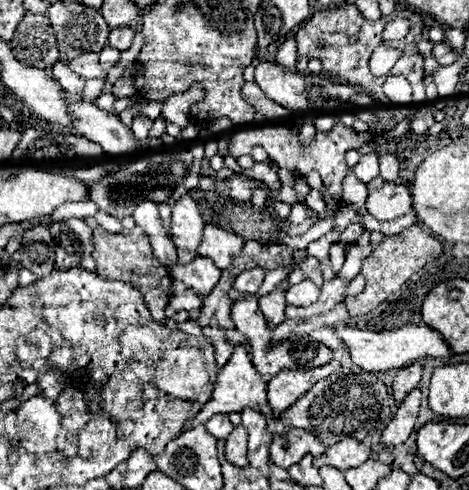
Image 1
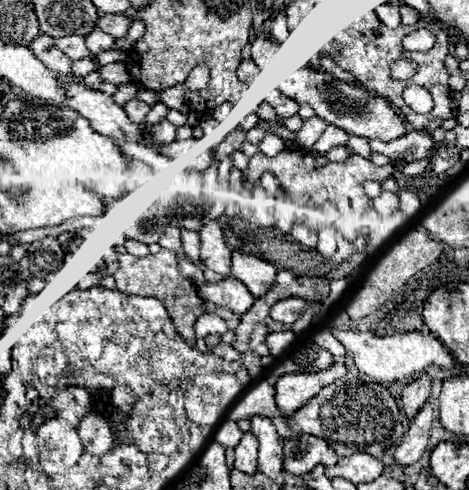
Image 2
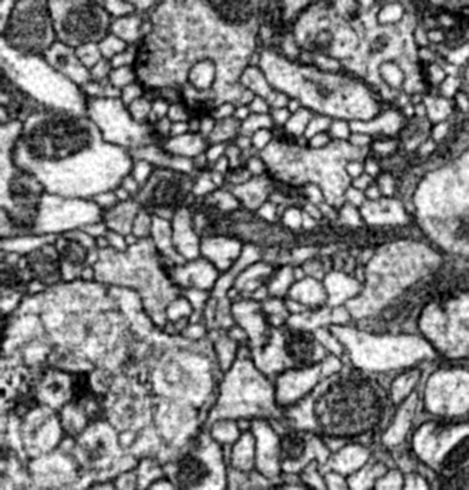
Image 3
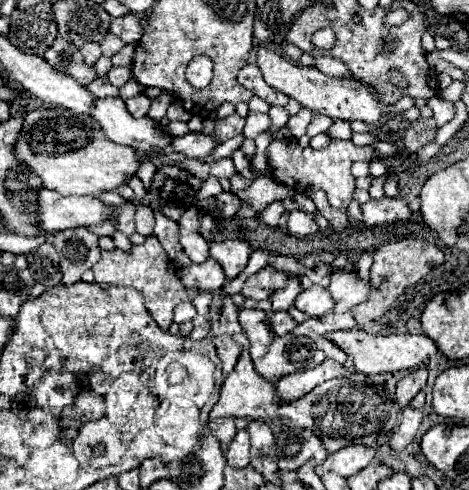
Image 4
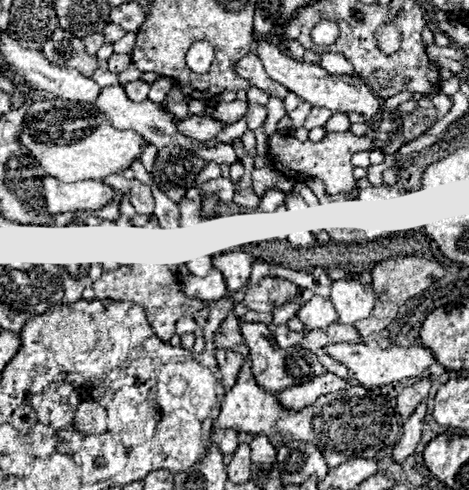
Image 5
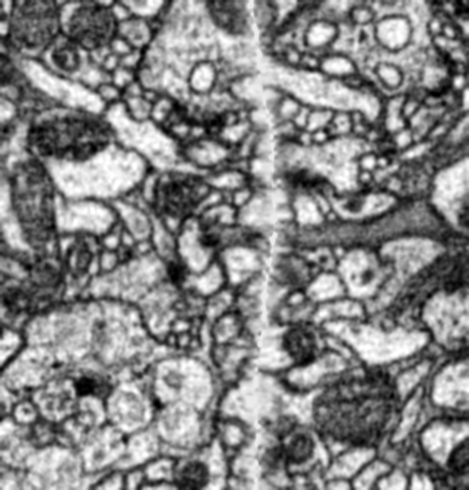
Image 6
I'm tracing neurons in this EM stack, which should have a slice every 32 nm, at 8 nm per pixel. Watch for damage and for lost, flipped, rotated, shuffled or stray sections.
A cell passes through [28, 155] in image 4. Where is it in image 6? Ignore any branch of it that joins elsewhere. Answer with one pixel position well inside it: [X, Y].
[84, 159]

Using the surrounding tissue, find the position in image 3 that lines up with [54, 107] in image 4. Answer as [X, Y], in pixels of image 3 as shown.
[55, 110]

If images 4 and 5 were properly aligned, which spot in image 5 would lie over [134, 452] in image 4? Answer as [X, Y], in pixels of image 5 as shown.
[135, 464]

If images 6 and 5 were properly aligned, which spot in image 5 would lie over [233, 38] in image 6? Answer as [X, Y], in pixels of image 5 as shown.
[233, 17]

